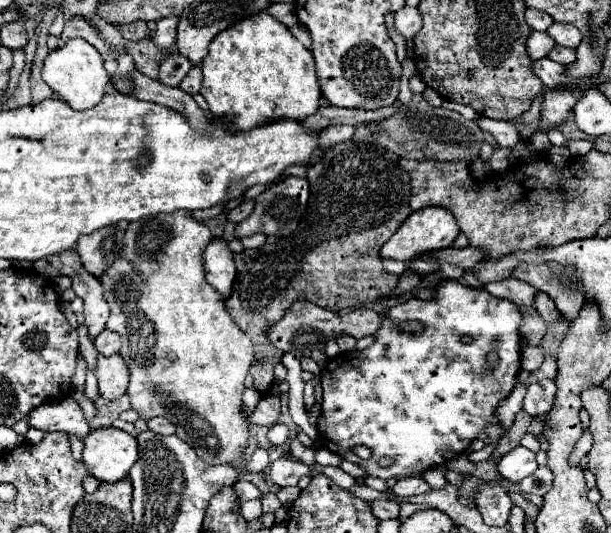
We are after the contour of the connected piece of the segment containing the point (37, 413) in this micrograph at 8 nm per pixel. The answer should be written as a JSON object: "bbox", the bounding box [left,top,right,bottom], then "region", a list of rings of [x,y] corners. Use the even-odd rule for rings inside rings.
{"bbox":[30,397,90,437],"region":[[[64,397],[64,401],[50,401],[34,409],[30,413],[30,427],[42,431],[62,431],[82,437],[90,433],[88,421],[84,419],[80,405],[72,397]]]}

